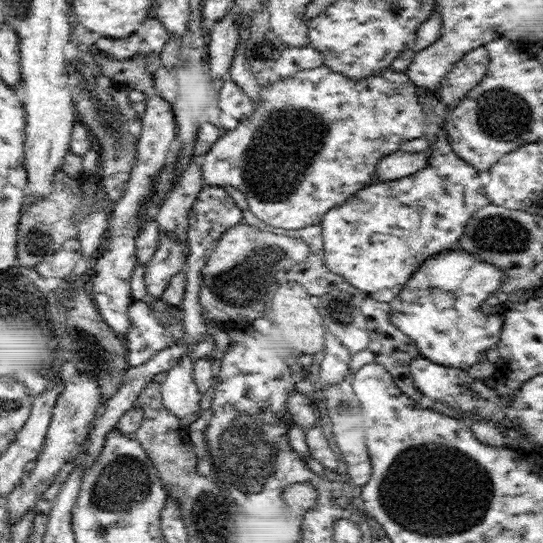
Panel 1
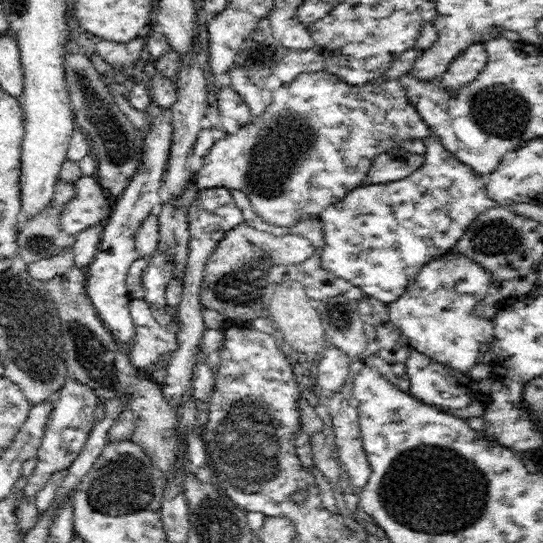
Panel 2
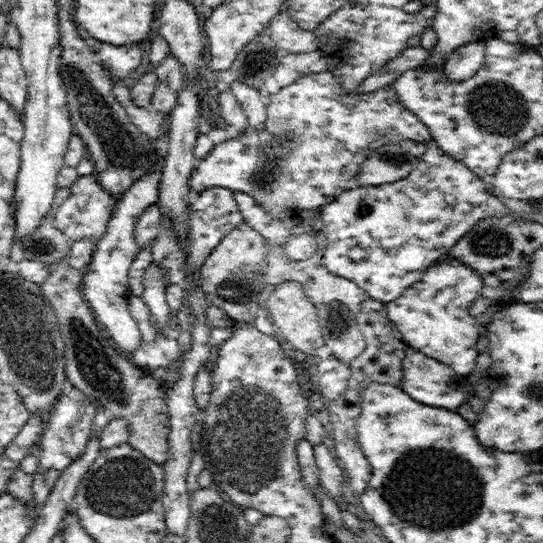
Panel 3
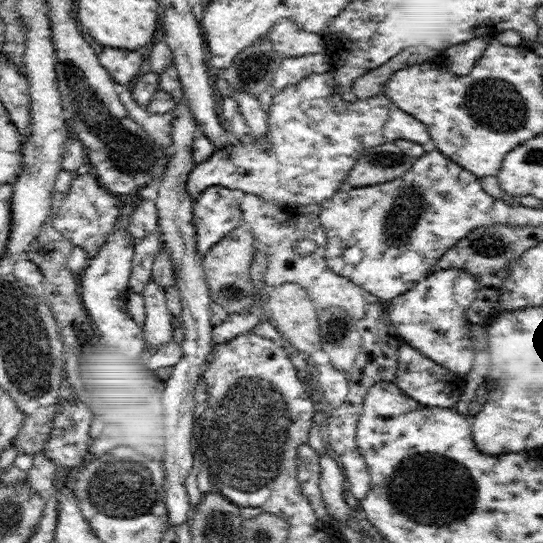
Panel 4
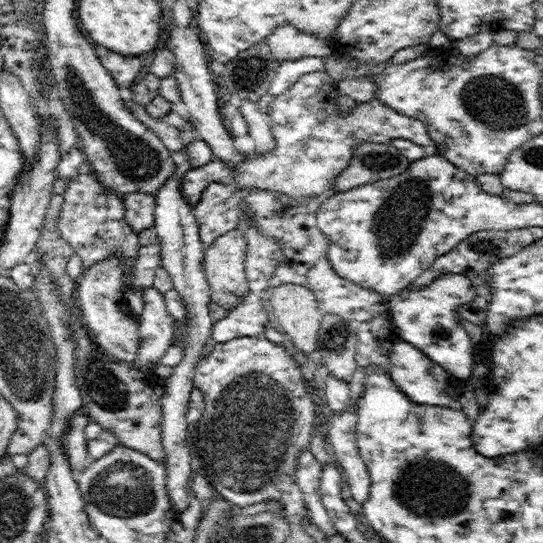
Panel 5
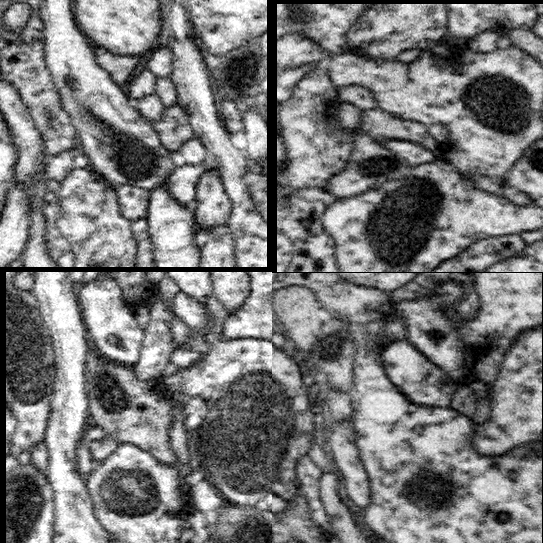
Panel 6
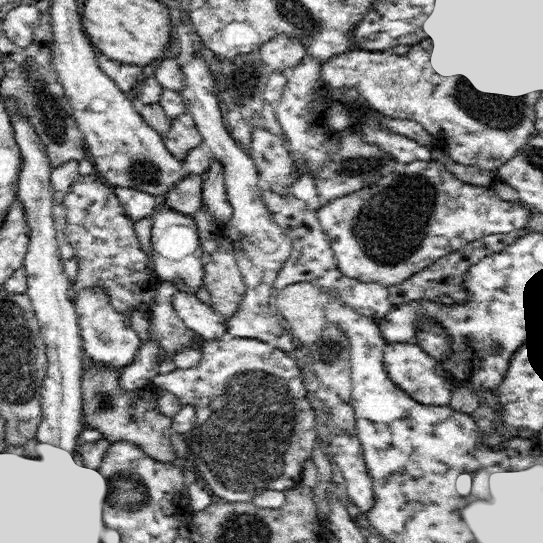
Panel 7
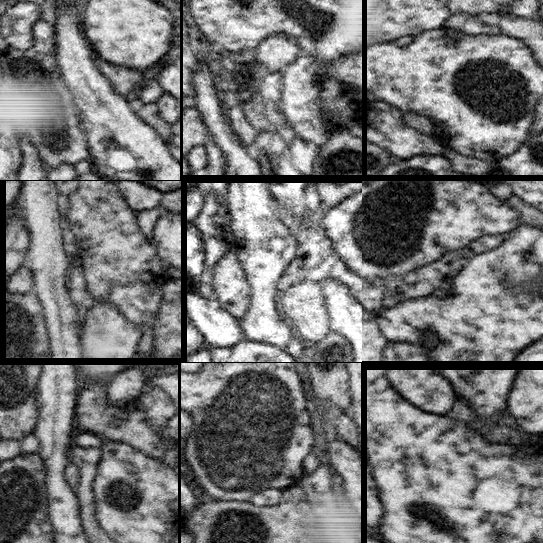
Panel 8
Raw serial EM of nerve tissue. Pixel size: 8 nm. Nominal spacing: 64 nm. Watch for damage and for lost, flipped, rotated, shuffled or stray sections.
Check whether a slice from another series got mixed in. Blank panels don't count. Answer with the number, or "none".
none

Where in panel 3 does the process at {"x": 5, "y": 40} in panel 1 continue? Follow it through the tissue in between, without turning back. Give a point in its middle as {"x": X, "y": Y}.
{"x": 9, "y": 75}

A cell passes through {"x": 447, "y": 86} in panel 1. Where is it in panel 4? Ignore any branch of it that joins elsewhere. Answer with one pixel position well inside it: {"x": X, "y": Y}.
{"x": 461, "y": 58}

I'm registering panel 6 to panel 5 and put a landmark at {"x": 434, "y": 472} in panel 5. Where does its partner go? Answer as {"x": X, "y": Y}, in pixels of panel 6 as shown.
{"x": 433, "y": 473}

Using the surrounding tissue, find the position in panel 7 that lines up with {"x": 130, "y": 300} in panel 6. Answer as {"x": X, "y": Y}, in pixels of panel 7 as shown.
{"x": 124, "y": 300}

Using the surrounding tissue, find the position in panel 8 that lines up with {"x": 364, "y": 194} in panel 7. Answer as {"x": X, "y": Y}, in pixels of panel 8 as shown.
{"x": 363, "y": 193}

